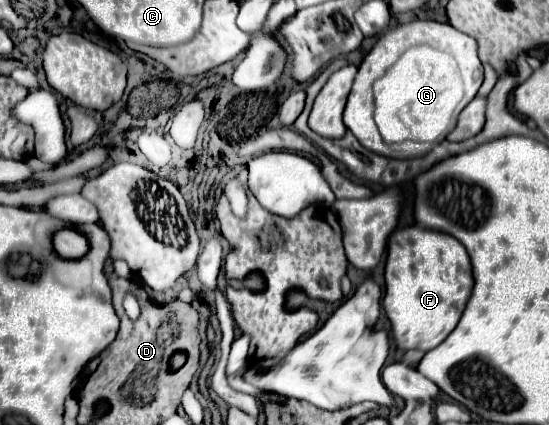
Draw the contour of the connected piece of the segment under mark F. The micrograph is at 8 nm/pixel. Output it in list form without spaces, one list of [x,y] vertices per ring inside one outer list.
[[[410,225],[404,229],[398,229],[390,235],[388,241],[388,257],[386,257],[386,269],[384,269],[384,299],[382,307],[392,327],[392,339],[398,349],[420,349],[430,351],[436,345],[440,345],[448,333],[456,327],[468,299],[474,287],[472,279],[472,265],[466,249],[448,233],[422,229],[418,225]]]

